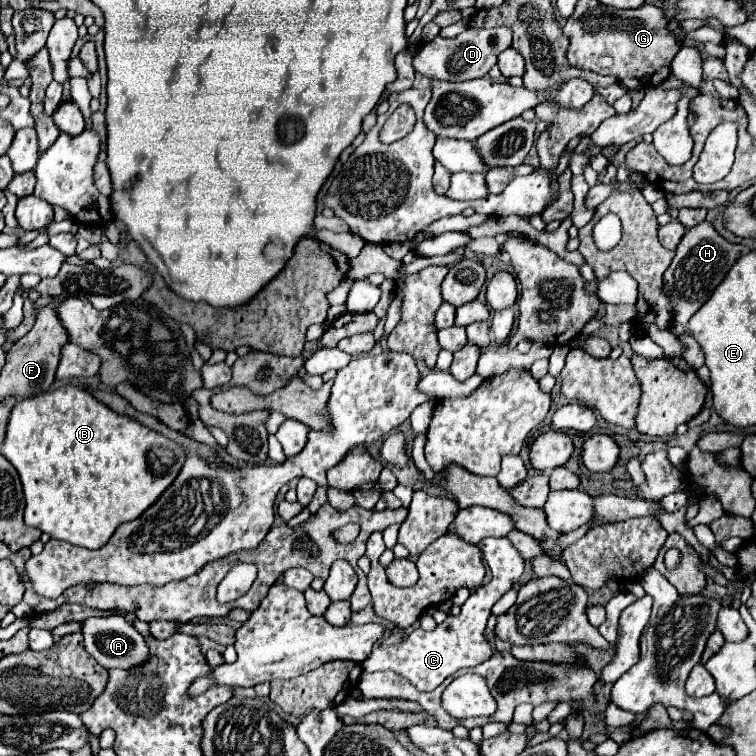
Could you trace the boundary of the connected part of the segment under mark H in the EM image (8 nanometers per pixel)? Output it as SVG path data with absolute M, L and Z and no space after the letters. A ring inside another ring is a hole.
M702 222L700 226L690 228L684 234L682 242L678 244L676 256L664 274L664 292L674 306L674 320L686 324L690 316L696 314L698 308L712 296L714 288L724 280L726 272L734 266L734 262L748 252L750 252L748 246L726 242L712 228L710 222Z

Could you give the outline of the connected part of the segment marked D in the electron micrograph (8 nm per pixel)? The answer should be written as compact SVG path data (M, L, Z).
M506 26L492 28L492 30L468 28L452 40L436 36L430 44L424 44L418 56L414 58L414 68L416 72L428 78L438 78L438 80L448 80L448 82L464 82L472 78L482 78L496 64L498 54L510 48L510 44L512 44L512 30Z

